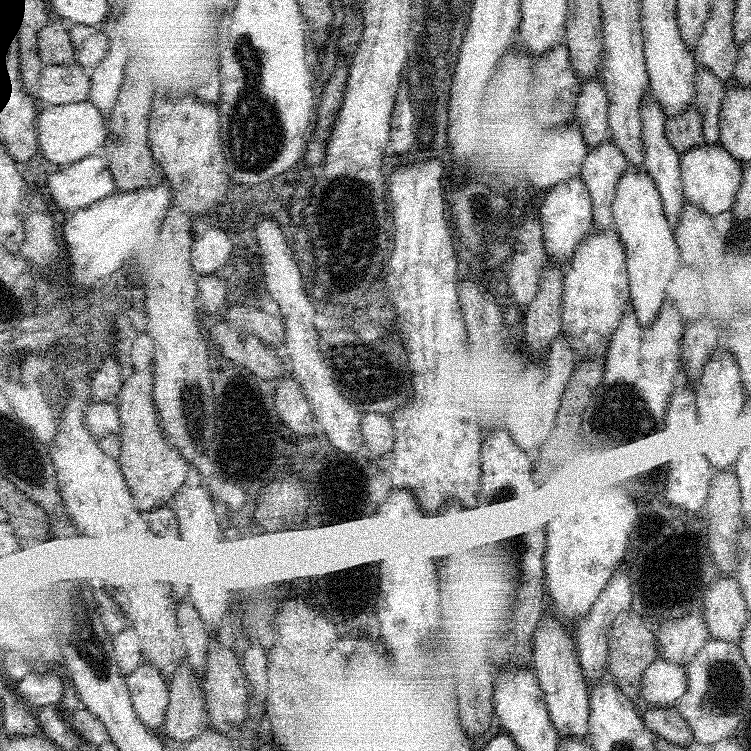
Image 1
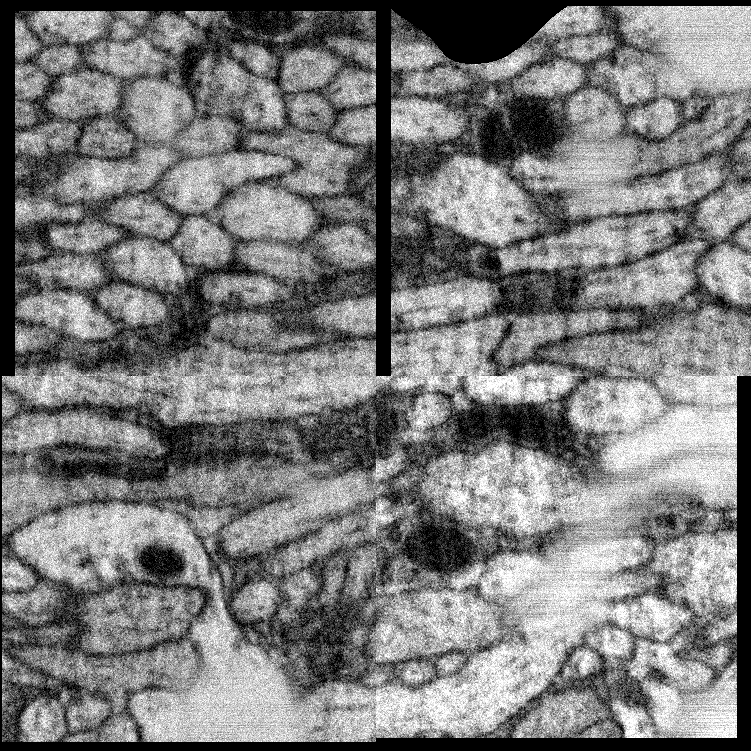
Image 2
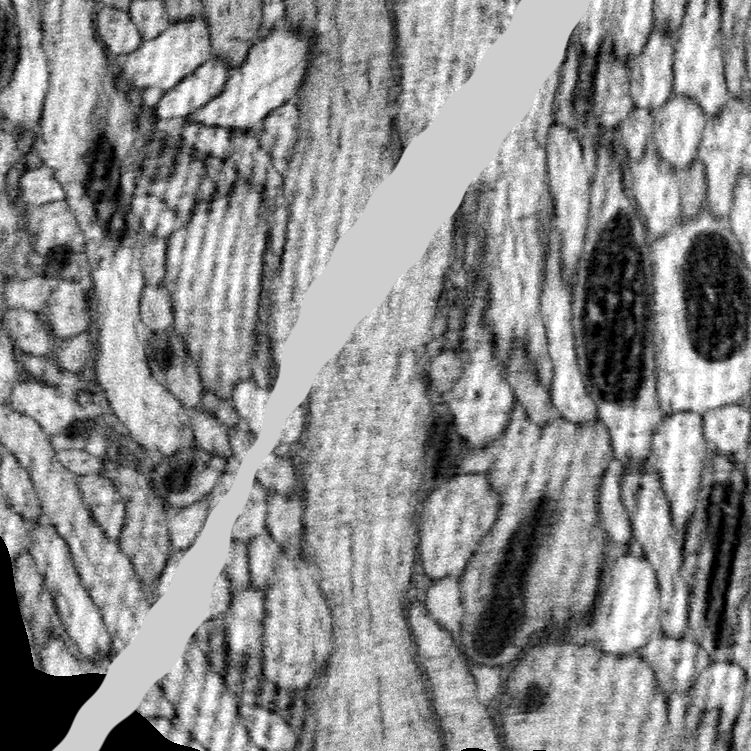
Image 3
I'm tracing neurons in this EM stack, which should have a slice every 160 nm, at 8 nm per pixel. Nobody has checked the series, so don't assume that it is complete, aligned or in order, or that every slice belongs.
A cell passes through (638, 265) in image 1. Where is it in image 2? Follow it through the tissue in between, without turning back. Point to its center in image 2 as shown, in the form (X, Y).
(195, 184)

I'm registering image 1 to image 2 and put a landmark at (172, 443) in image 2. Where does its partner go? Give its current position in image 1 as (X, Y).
(363, 150)

